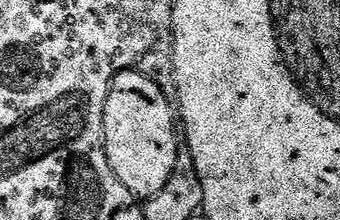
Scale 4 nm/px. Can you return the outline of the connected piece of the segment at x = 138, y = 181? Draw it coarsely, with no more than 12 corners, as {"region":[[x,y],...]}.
{"region":[[120,71],[104,152],[133,197],[162,194],[182,156],[169,92]]}

